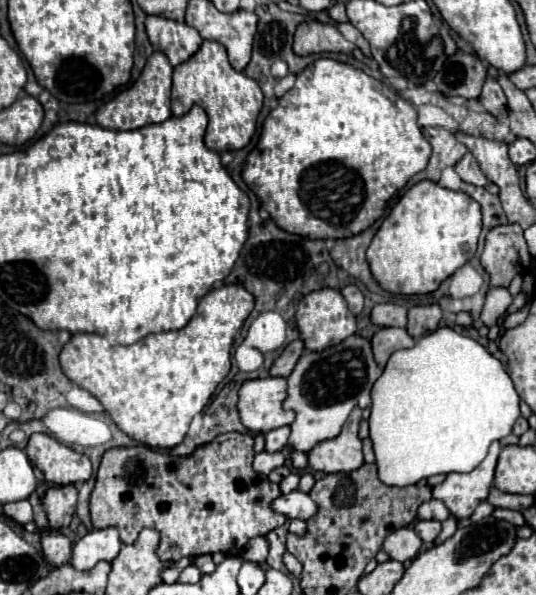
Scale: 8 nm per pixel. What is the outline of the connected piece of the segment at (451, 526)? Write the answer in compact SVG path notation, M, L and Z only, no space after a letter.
M450 516L444 524L442 524L442 532L438 534L438 538L434 540L434 544L442 544L444 540L448 540L452 534L456 532L456 518L454 516Z

